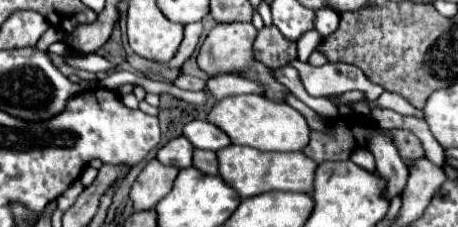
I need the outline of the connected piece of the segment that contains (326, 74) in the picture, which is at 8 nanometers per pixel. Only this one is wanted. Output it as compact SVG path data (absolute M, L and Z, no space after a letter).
M293 61L291 65L299 71L307 93L313 97L329 97L359 89L369 101L375 101L383 92L379 85L371 85L359 67L349 63L325 63L321 67L313 67L309 63Z

